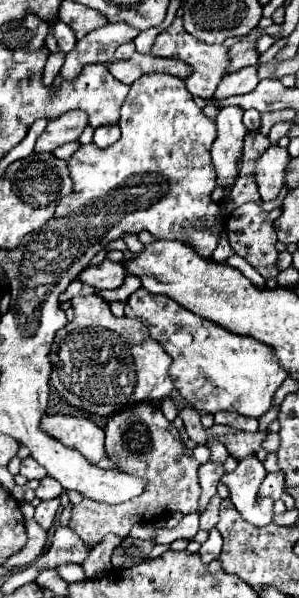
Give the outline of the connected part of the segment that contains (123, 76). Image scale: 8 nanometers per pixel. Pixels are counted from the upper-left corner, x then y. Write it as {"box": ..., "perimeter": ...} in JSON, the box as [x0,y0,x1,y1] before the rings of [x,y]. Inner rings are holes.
{"box":[107,53,191,85],"perimeter":[[[133,53],[133,57],[127,61],[111,61],[107,65],[109,65],[109,73],[125,85],[131,85],[133,81],[137,81],[147,73],[167,73],[179,79],[185,79],[191,73],[191,69],[183,61],[153,57],[149,53],[147,55]]]}

